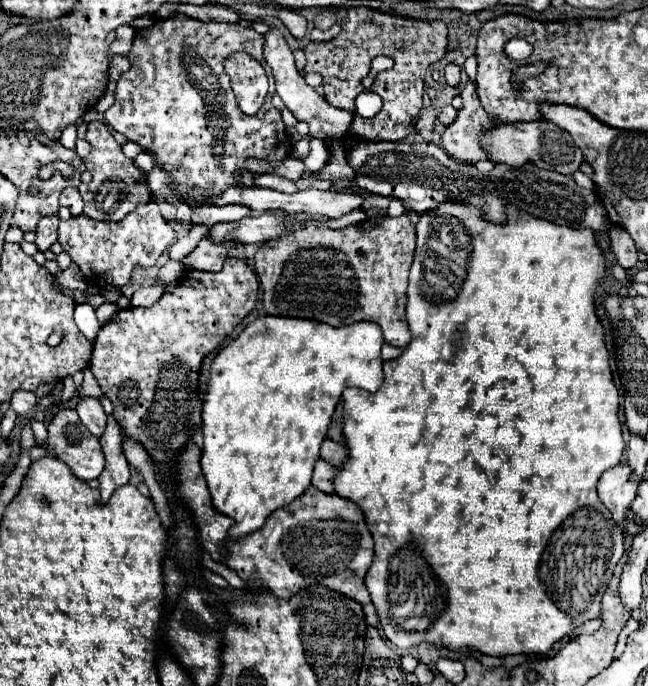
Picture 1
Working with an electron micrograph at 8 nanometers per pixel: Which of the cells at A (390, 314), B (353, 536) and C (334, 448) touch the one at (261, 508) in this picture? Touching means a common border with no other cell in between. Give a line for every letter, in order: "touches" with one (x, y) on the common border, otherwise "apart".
A: touches (326, 322)
B: touches (230, 516)
C: touches (320, 447)

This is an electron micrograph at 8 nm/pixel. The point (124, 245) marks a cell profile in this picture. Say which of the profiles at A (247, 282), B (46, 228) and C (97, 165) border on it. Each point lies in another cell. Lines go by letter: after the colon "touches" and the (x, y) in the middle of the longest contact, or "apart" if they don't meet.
A: apart
B: touches (57, 230)
C: touches (114, 221)

